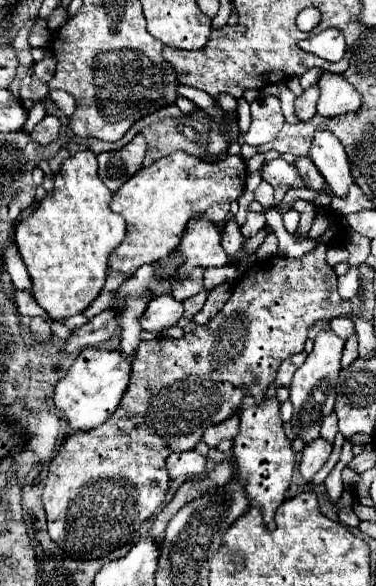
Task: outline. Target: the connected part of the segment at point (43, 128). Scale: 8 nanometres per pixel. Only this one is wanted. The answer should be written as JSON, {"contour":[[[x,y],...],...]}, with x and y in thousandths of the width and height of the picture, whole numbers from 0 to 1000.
{"contour":[[[125,196],[125,200],[114,200],[114,206],[104,206],[104,210],[93,213],[93,220],[77,227],[77,234],[82,234],[82,241],[93,241],[93,244],[104,241],[104,244],[125,247],[125,244],[136,244],[136,241],[152,237],[157,217],[162,217],[157,200]]]}

